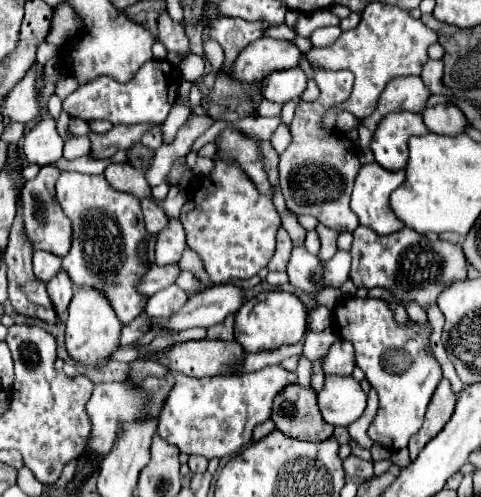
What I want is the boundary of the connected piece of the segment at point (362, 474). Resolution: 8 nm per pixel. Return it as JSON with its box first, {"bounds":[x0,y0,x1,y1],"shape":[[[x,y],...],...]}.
{"bounds":[343,456,373,480],"shape":[[[349,456],[343,460],[343,468],[345,468],[345,474],[351,478],[363,478],[363,480],[373,478],[373,462],[371,460],[361,460],[357,456]]]}

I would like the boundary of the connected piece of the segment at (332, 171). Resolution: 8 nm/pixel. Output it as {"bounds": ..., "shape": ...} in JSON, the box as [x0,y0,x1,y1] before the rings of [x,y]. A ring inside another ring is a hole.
{"bounds":[279,70,361,232],"shape":[[[315,70],[315,82],[321,88],[321,96],[315,102],[297,104],[295,118],[291,124],[293,142],[281,154],[281,162],[279,162],[281,190],[285,196],[285,204],[291,212],[311,214],[321,224],[337,232],[353,232],[359,226],[359,220],[351,212],[349,200],[351,200],[355,176],[361,168],[359,154],[355,152],[347,136],[343,138],[341,132],[323,128],[325,112],[329,112],[329,108],[349,98],[349,92],[353,86],[353,74],[349,70],[339,70],[339,72]]]}

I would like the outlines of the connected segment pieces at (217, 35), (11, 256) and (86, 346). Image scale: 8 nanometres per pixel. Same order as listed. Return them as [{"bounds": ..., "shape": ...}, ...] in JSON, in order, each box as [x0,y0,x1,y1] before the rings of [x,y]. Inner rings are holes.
[{"bounds":[205,16,271,76],"shape":[[[219,16],[209,28],[205,28],[207,38],[215,38],[223,50],[225,50],[225,62],[223,62],[223,72],[231,76],[233,62],[239,56],[239,52],[249,44],[265,36],[265,32],[271,28],[269,22],[245,22],[241,18],[225,18]]]},{"bounds":[5,194,57,324],"shape":[[[21,194],[17,196],[17,216],[15,216],[15,222],[13,222],[13,228],[11,228],[11,236],[9,236],[9,248],[5,252],[5,264],[7,264],[7,280],[9,280],[9,300],[13,304],[13,308],[19,312],[19,314],[25,314],[25,316],[33,316],[33,318],[39,318],[39,320],[45,320],[45,322],[51,322],[55,324],[57,322],[57,312],[53,308],[53,302],[49,300],[49,294],[47,294],[47,288],[45,288],[45,282],[37,280],[35,274],[33,274],[33,268],[31,268],[31,254],[33,254],[33,246],[29,242],[29,238],[25,236],[25,228],[23,228],[23,220],[21,220]]]},{"bounds":[65,288,121,366],"shape":[[[77,288],[67,314],[67,328],[65,328],[65,344],[67,352],[73,360],[83,366],[101,366],[111,358],[111,352],[119,348],[121,336],[121,322],[117,320],[113,308],[109,308],[109,300],[101,296],[95,288]]]}]

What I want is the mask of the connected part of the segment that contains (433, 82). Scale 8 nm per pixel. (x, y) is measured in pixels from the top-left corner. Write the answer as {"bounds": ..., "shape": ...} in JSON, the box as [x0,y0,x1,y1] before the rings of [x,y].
{"bounds":[421,60,445,94],"shape":[[[429,60],[423,66],[421,78],[423,78],[425,86],[431,90],[431,94],[445,94],[445,86],[441,82],[441,78],[443,78],[443,62],[441,60]]]}

